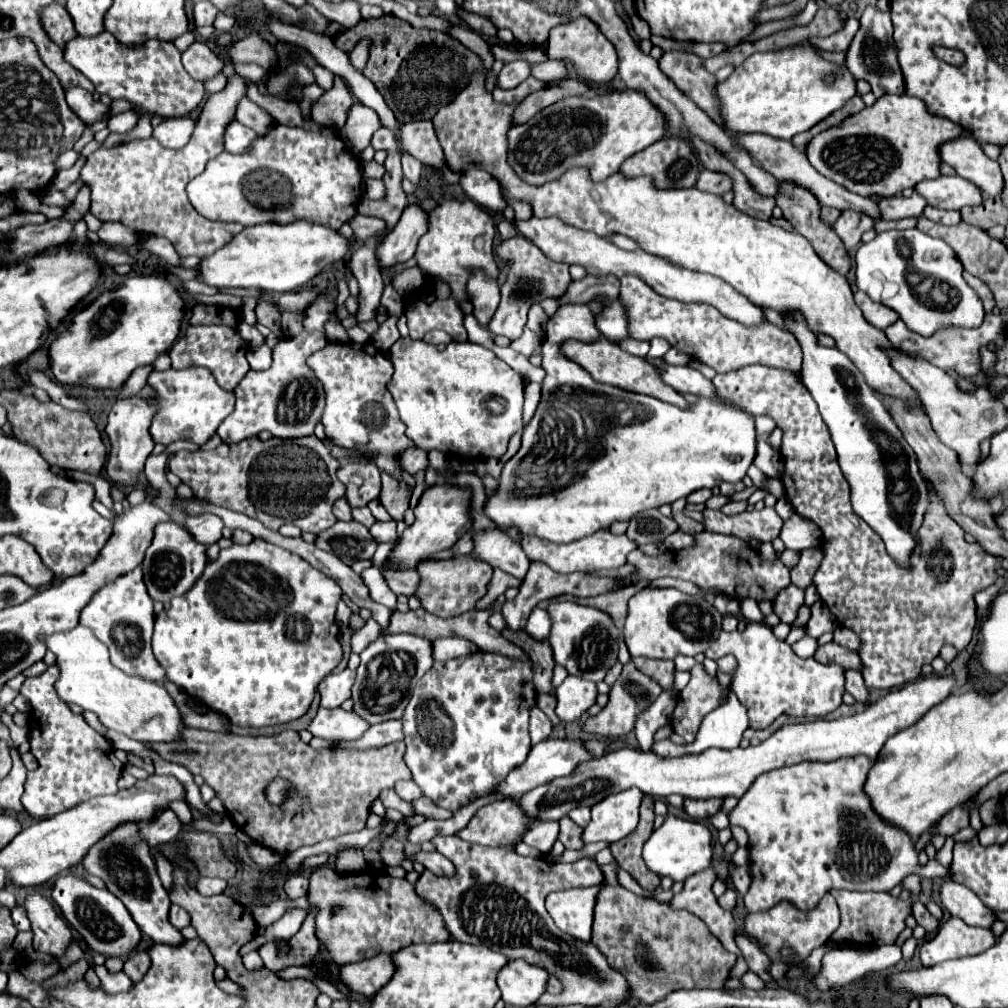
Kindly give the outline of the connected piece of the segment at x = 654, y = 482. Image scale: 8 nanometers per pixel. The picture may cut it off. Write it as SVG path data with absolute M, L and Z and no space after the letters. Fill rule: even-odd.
M564 305L550 317L546 341L542 343L542 367L546 379L542 383L540 405L532 421L524 427L518 453L504 465L498 491L484 507L486 517L498 527L516 527L524 535L538 535L552 543L570 543L588 537L614 521L630 521L644 509L662 507L688 497L698 489L714 489L722 481L738 483L752 465L756 457L754 417L718 399L702 397L688 409L680 409L648 395L624 391L622 395L636 401L640 411L634 413L634 409L630 409L632 413L620 413L620 421L616 423L616 419L612 419L616 415L608 415L608 399L614 401L618 387L592 381L580 365L560 355L560 345L566 339L594 341L598 337L600 333L594 325L594 315L586 305ZM568 439L578 439L578 447L568 447Z

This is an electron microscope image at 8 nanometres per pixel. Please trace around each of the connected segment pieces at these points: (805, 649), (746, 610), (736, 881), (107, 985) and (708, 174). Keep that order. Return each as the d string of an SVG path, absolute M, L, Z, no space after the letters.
M802 637L800 641L796 641L794 645L792 645L792 651L798 655L798 657L814 657L814 653L816 653L816 639L812 639L812 637Z
M740 601L740 607L742 607L742 617L746 617L746 621L762 621L764 615L756 601Z
M734 865L733 871L729 875L729 879L734 884L736 890L745 895L752 883L752 876L750 875L749 866Z
M96 965L94 971L96 971L96 975L100 977L102 987L104 987L108 993L126 991L126 989L130 989L130 985L132 985L130 977L128 977L124 971L120 971L120 973L110 973L104 965Z
M704 169L700 173L696 187L722 196L732 189L732 179L724 173Z

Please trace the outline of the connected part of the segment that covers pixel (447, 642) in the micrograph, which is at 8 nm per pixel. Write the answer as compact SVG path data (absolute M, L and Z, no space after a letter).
M448 637L448 639L440 639L440 641L432 641L434 661L448 661L448 659L456 659L456 657L470 655L476 651L478 651L478 647L472 641L466 641L460 637Z

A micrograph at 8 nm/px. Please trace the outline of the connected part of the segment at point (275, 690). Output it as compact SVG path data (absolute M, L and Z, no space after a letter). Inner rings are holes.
M254 539L250 545L232 545L230 549L220 549L218 559L206 565L202 577L194 587L172 599L168 611L156 615L152 649L158 663L166 669L172 683L184 689L190 697L200 699L208 709L224 715L230 723L240 727L264 727L282 725L304 715L314 699L316 685L328 677L336 665L342 661L342 647L338 643L338 625L334 619L336 605L342 597L342 589L324 573L314 569L302 557L266 545L262 539ZM226 575L234 575L250 583L254 589L266 589L266 599L272 597L274 615L272 619L258 621L234 621L228 619L212 601L212 583L226 581Z

